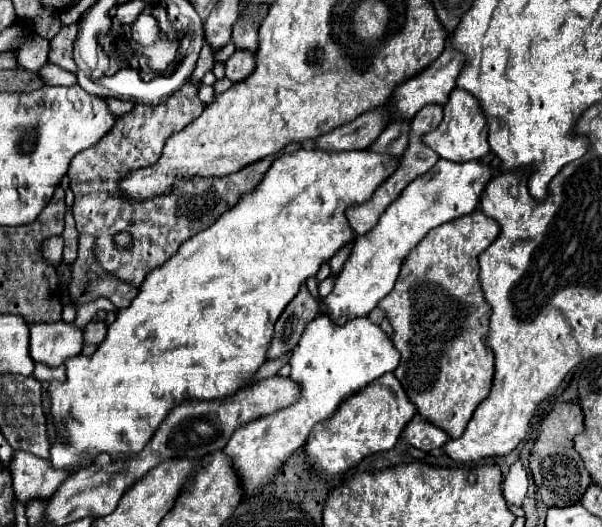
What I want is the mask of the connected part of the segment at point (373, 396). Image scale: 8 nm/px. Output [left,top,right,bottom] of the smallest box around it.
[307,373,417,475]

